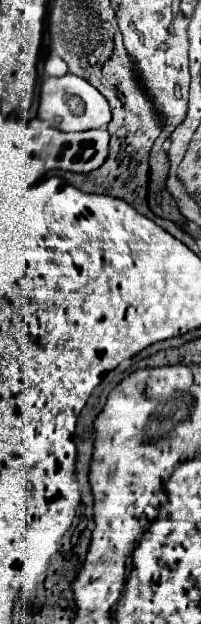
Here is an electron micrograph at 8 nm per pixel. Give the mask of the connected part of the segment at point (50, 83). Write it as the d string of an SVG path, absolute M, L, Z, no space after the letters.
M66 73L62 77L46 77L40 87L40 107L38 117L46 121L50 127L60 131L86 131L104 127L110 117L108 101L100 95L96 87L92 87L86 79Z

